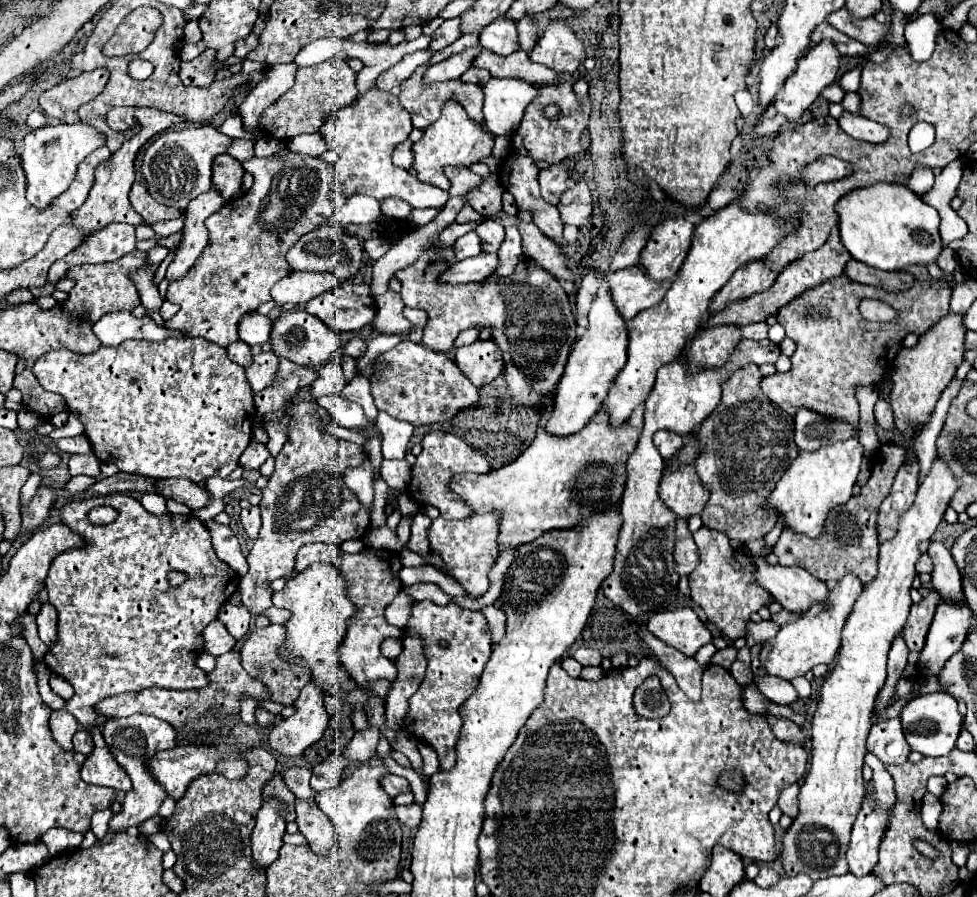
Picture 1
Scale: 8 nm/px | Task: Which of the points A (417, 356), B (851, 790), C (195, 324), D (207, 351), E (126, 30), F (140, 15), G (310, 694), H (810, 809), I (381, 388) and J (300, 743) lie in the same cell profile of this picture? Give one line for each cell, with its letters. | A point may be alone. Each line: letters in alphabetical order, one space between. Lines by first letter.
A I
B H
C
D
E F
G J

